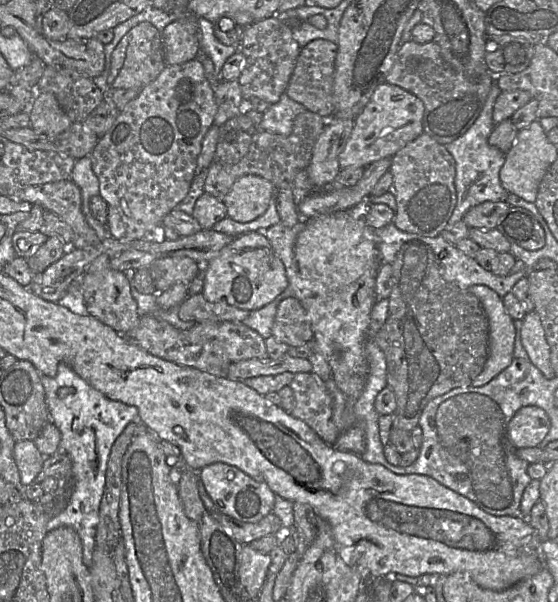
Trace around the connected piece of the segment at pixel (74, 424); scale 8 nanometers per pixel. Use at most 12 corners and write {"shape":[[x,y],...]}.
{"shape":[[66,363],[40,374],[72,462],[64,509],[46,531],[79,535],[90,569],[115,440],[138,409]]}

